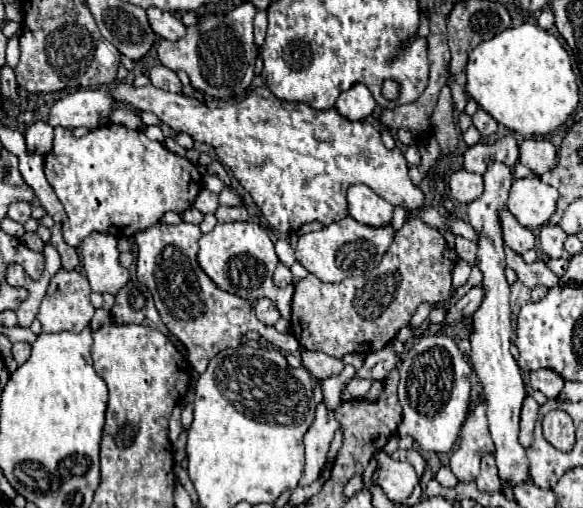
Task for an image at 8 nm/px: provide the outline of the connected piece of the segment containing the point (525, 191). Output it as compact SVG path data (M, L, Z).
M539 177L515 179L509 191L507 209L523 227L537 231L555 213L557 199L559 191L553 185L543 183Z

